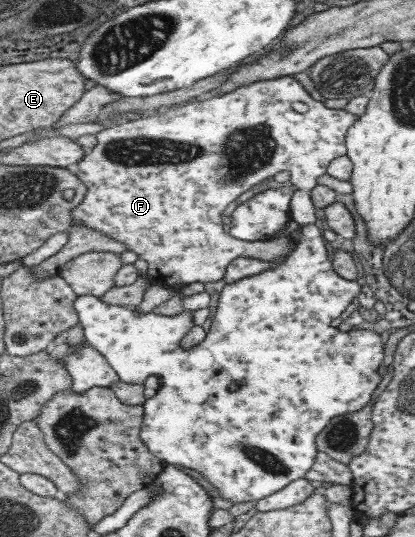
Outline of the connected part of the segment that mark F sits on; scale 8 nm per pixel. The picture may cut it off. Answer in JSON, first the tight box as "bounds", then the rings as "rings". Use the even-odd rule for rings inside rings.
{"bounds":[71,76,358,285],"rings":[[[278,76],[268,80],[261,80],[250,83],[246,86],[239,86],[229,93],[220,94],[217,97],[210,97],[204,100],[197,100],[187,102],[185,104],[171,107],[163,113],[155,113],[153,115],[138,117],[136,120],[123,121],[117,124],[110,124],[105,126],[104,130],[97,132],[96,144],[91,148],[91,151],[84,155],[81,160],[76,164],[76,174],[78,180],[83,182],[86,186],[86,193],[83,196],[81,204],[77,205],[71,211],[71,220],[81,222],[85,228],[95,230],[109,238],[119,242],[137,254],[139,259],[147,262],[149,271],[157,271],[157,279],[153,283],[159,283],[159,279],[167,277],[171,283],[181,285],[189,285],[191,283],[209,283],[217,282],[224,278],[226,266],[235,259],[235,257],[252,257],[260,259],[259,261],[275,261],[279,256],[285,256],[291,253],[291,241],[288,237],[275,237],[263,241],[242,241],[234,239],[223,231],[221,223],[221,213],[229,205],[229,203],[241,193],[245,193],[247,189],[261,183],[267,177],[273,177],[279,171],[289,171],[289,183],[295,187],[292,196],[290,197],[289,212],[291,220],[297,223],[298,227],[307,226],[308,223],[314,223],[315,206],[310,199],[310,191],[316,186],[315,180],[319,176],[326,173],[326,167],[337,157],[341,157],[346,153],[344,148],[344,135],[347,128],[353,125],[353,122],[358,118],[356,115],[351,115],[342,109],[329,109],[323,103],[313,100],[297,80],[291,76]]]}

